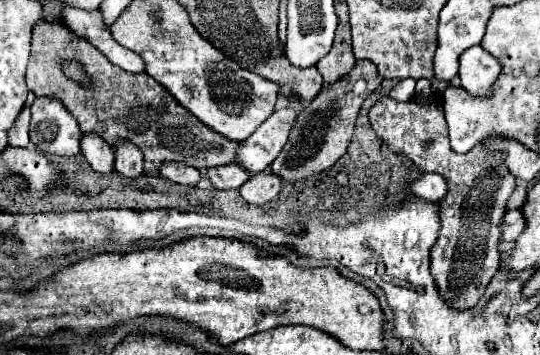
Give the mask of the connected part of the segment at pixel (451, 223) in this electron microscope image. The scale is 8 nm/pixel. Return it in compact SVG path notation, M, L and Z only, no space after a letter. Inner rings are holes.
M433 93L427 101L397 101L393 97L381 97L369 111L369 123L377 137L393 151L403 153L409 157L417 171L421 173L437 173L447 181L447 195L437 203L439 207L439 239L431 247L431 273L435 283L439 283L441 297L451 303L455 309L471 309L477 305L481 295L485 293L489 281L501 267L501 253L499 253L499 239L501 239L501 225L507 213L507 199L515 191L515 177L507 169L505 153L503 151L489 151L485 143L477 143L469 153L455 153L449 147L447 137L447 123L443 115L443 99L439 93Z

